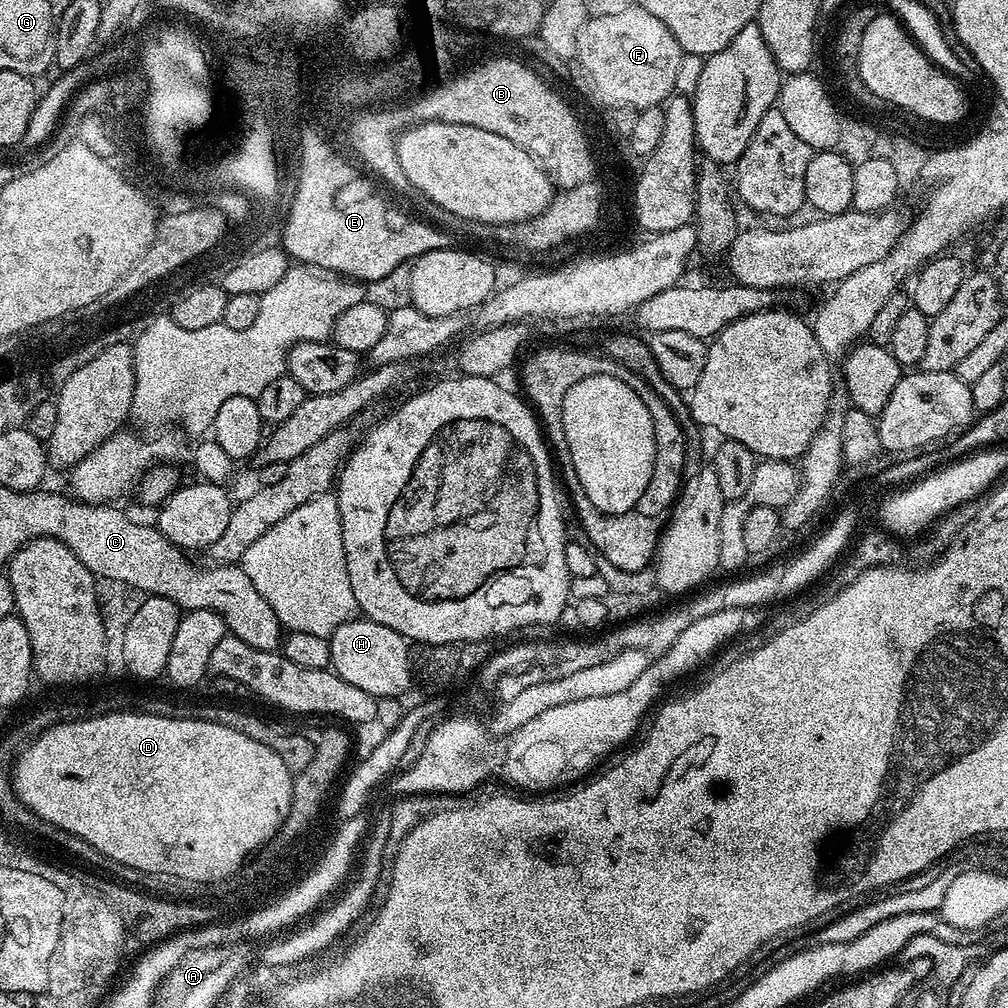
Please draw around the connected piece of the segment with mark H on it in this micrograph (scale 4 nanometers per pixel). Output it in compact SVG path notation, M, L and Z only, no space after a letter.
M353 618L332 632L328 645L332 659L331 671L346 682L350 682L350 686L358 686L358 690L366 690L366 694L377 698L403 697L412 680L414 684L409 641L394 630L390 630L390 626L382 626L367 618Z

